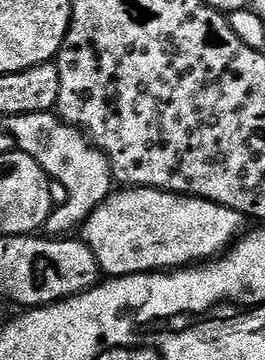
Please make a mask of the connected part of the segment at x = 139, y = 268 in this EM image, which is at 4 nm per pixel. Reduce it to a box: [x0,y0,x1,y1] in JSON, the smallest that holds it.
[81,185,245,276]

